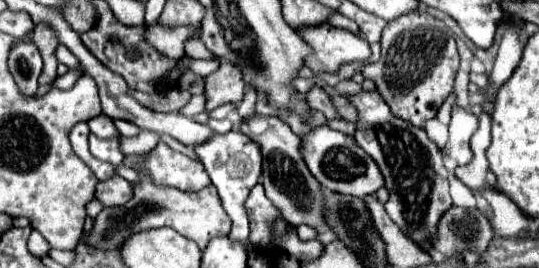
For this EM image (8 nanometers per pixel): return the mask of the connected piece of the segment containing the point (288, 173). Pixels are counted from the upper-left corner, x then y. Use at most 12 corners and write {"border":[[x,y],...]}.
{"border":[[255,114],[239,130],[261,146],[267,198],[295,226],[323,220],[321,184],[299,136]]}

